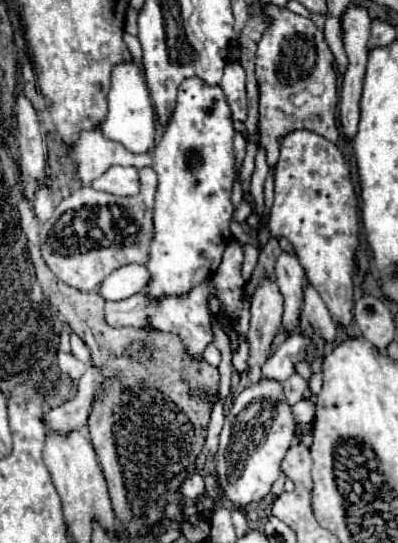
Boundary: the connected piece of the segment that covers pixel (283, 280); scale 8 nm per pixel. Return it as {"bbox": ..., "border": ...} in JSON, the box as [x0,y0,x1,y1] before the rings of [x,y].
{"bbox":[276,252,304,330],"border":[[[282,252],[276,260],[276,284],[284,296],[284,318],[282,324],[286,330],[294,330],[300,318],[302,306],[302,290],[304,290],[304,268],[300,266],[298,258]]]}

